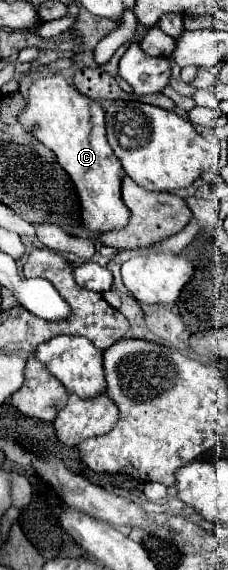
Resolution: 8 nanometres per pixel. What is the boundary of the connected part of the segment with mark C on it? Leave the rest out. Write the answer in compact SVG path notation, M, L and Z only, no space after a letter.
M60 72L46 74L32 82L26 108L18 114L18 122L22 122L22 128L38 142L50 148L60 166L70 174L80 196L82 222L88 230L106 232L128 224L130 214L120 196L124 170L106 142L104 108L98 102L70 86Z

